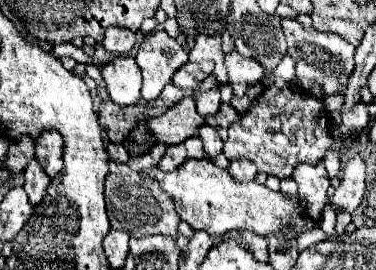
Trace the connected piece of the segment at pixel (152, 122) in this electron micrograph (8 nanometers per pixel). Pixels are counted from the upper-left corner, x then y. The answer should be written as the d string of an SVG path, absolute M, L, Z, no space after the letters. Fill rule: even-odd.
M187 96L179 100L175 106L167 108L165 114L157 118L149 118L145 124L153 132L157 142L179 144L185 138L197 136L197 126L205 124L205 120L197 114L195 100Z

